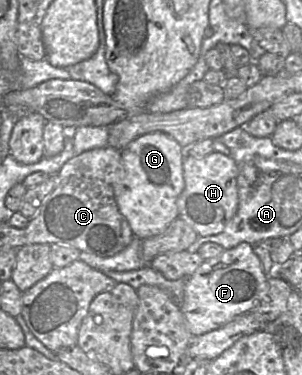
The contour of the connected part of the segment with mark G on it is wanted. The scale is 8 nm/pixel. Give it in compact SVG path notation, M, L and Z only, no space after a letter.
M155 132L132 141L122 152L120 180L115 199L135 237L146 239L164 232L179 217L178 199L185 188L183 149L170 136Z

